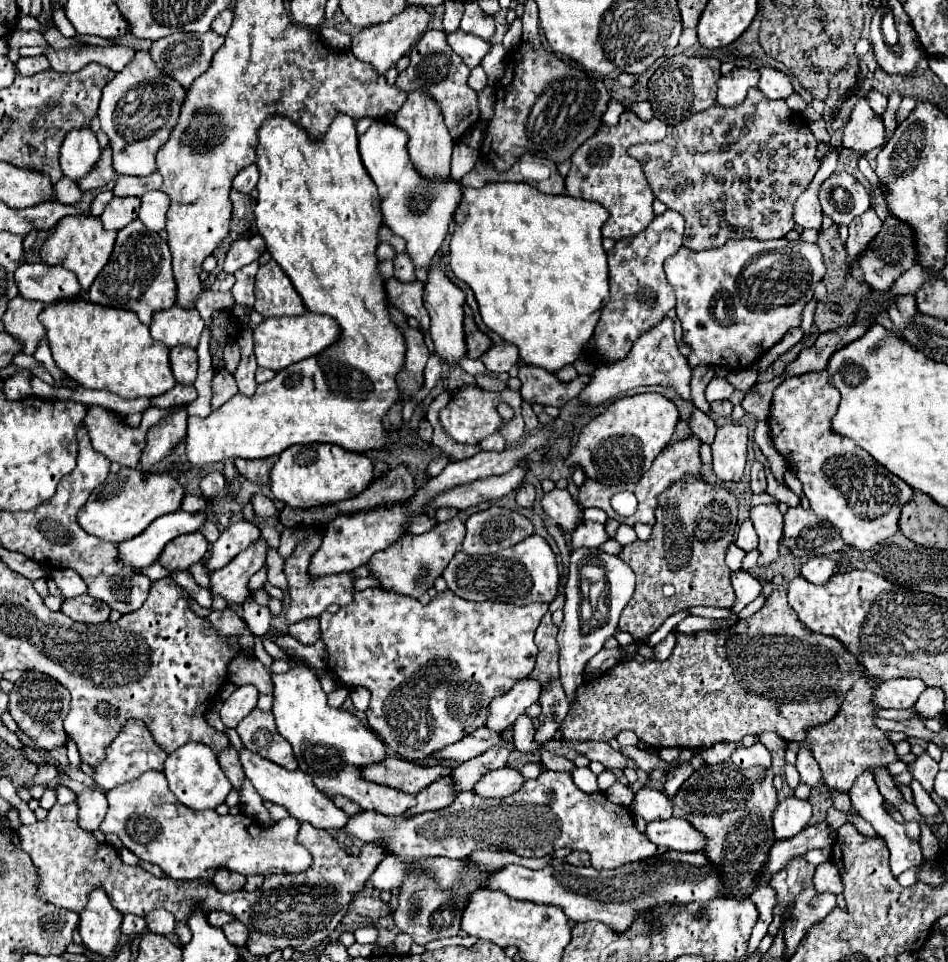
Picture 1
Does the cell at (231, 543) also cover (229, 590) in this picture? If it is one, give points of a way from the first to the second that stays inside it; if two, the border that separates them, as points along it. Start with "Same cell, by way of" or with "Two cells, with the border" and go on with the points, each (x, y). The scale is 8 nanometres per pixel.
Two cells, with the border (210, 576), (213, 571), (218, 571), (218, 568), (225, 567), (241, 551), (256, 543), (260, 537)

